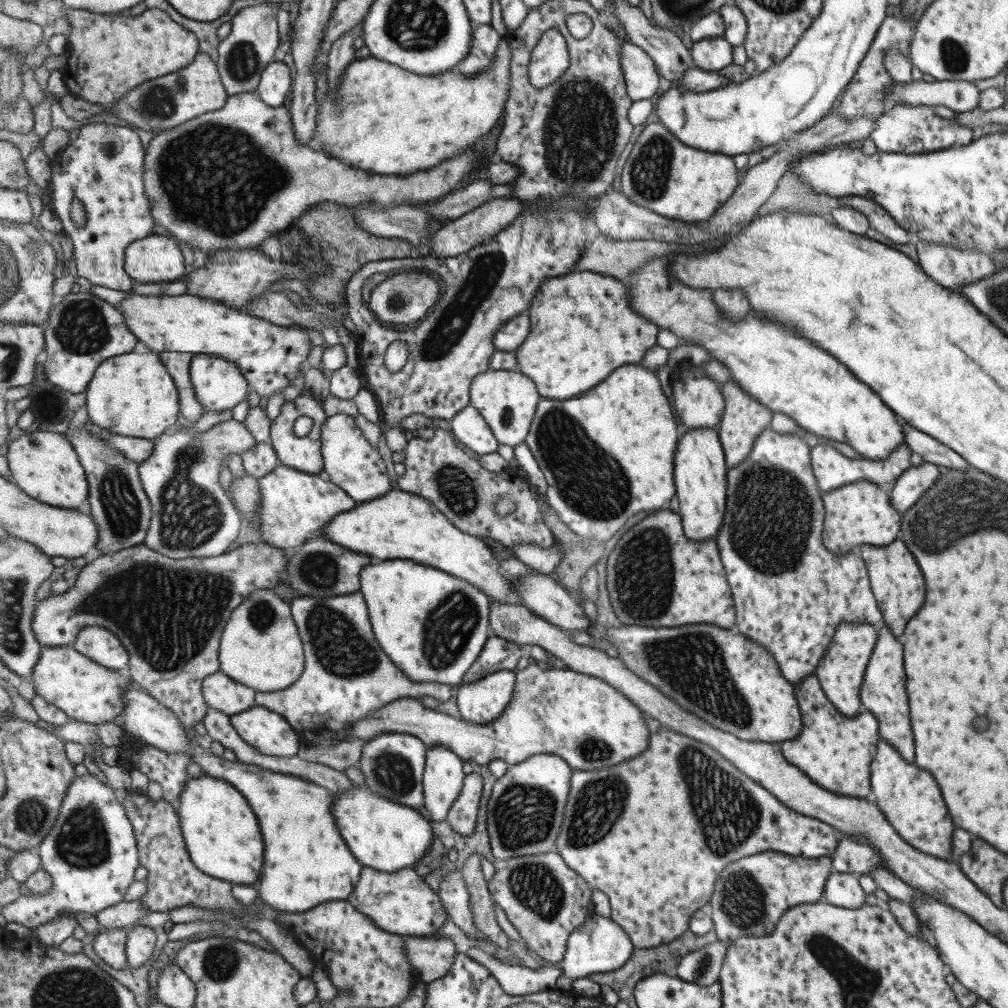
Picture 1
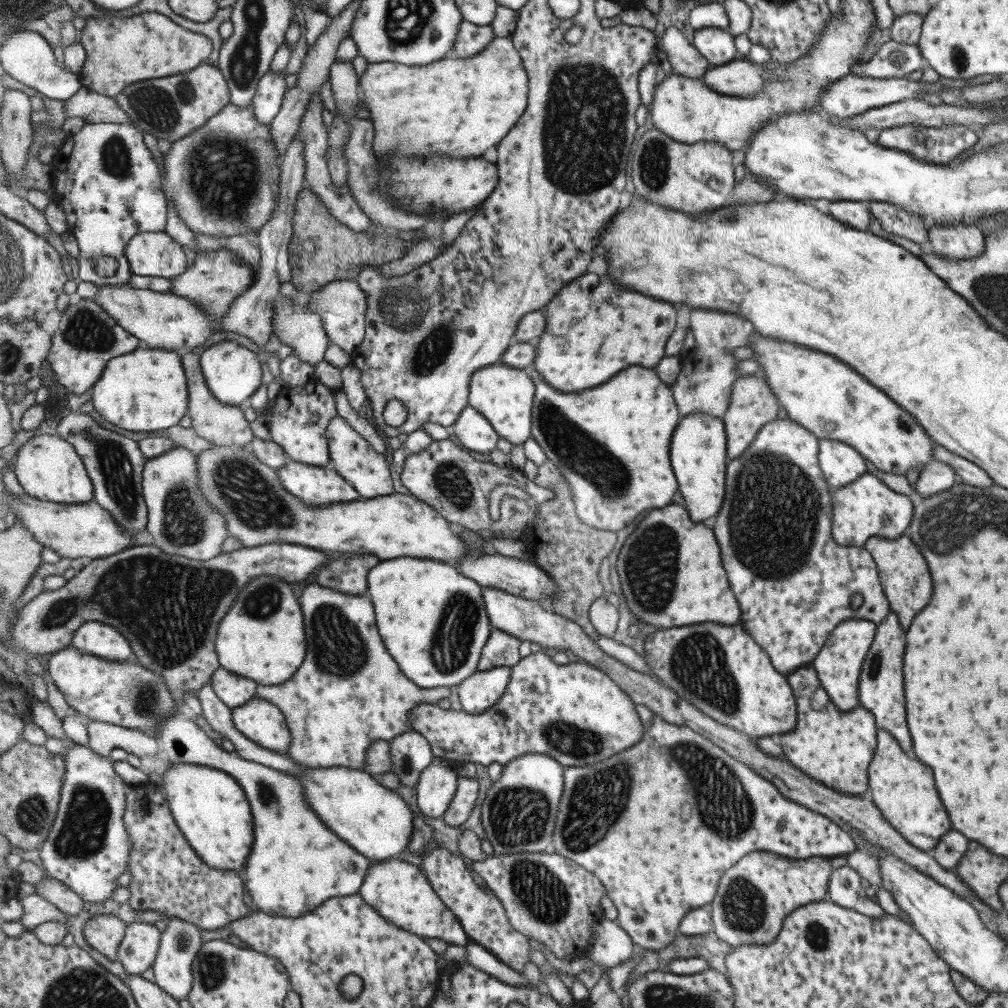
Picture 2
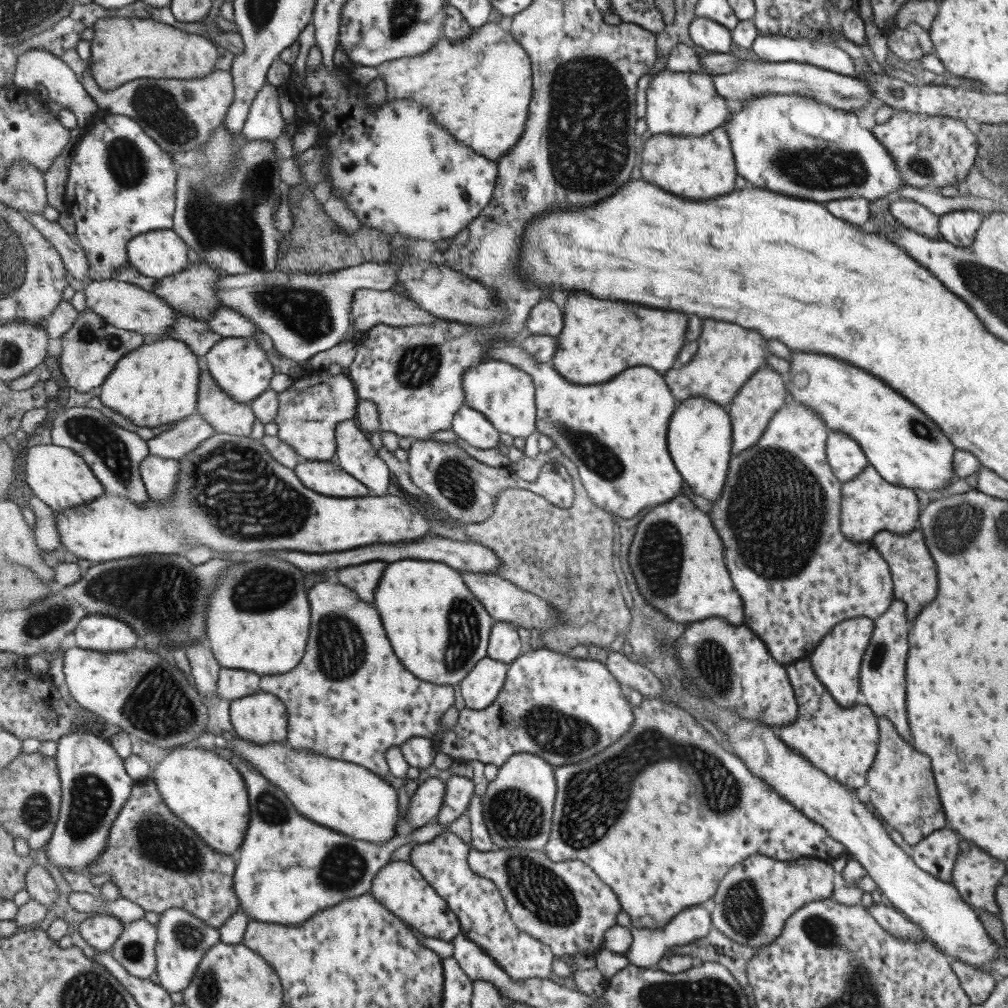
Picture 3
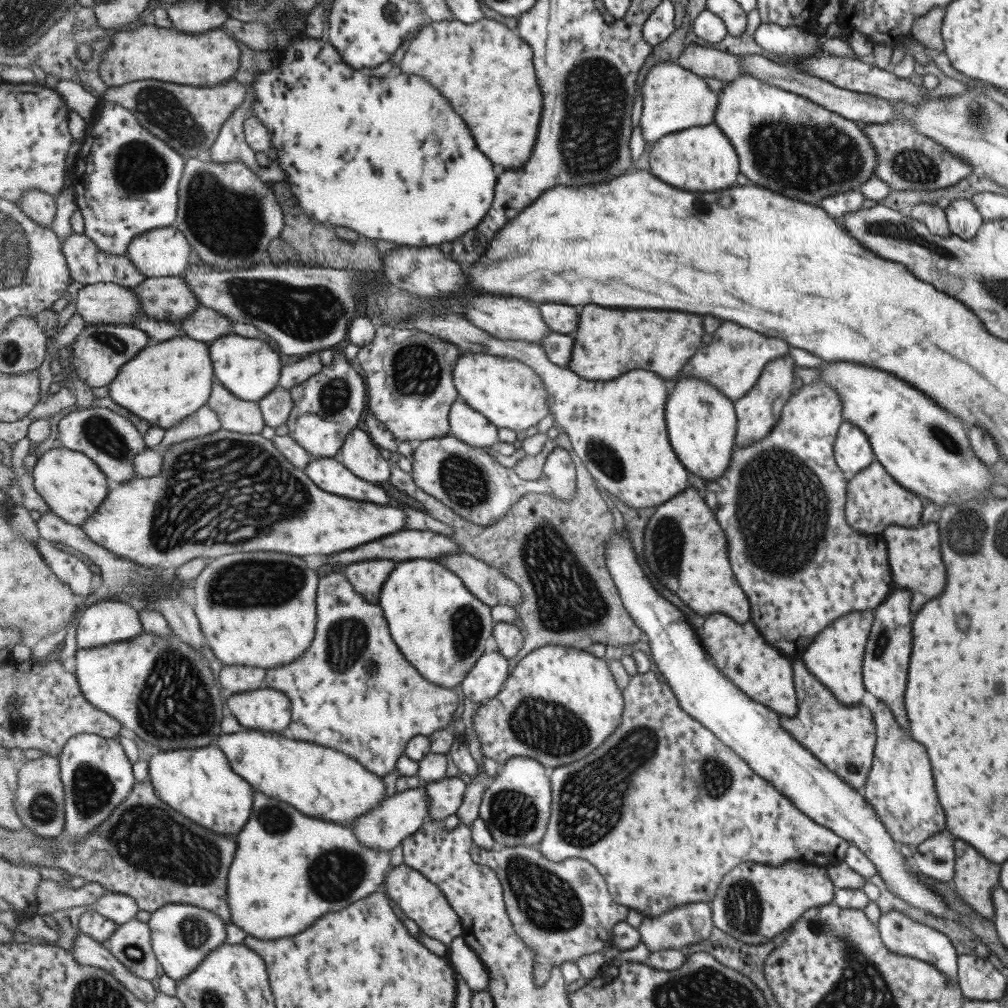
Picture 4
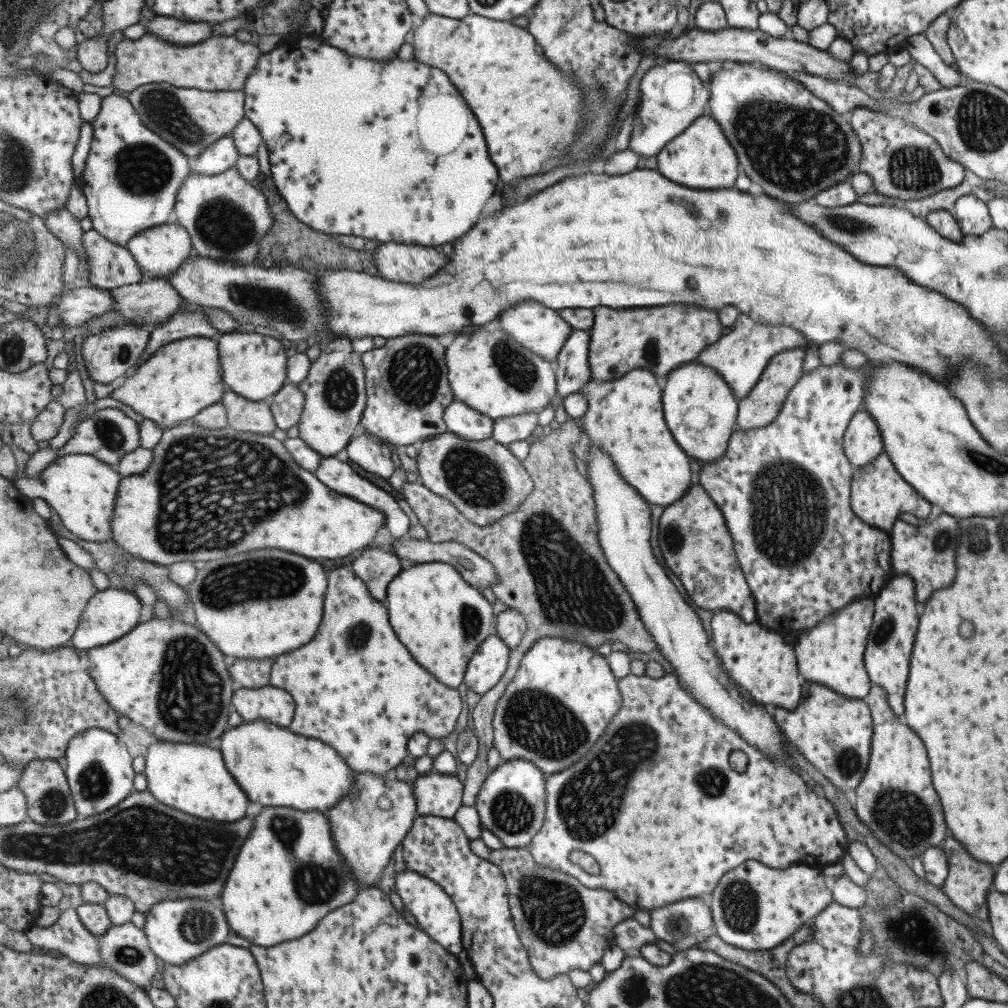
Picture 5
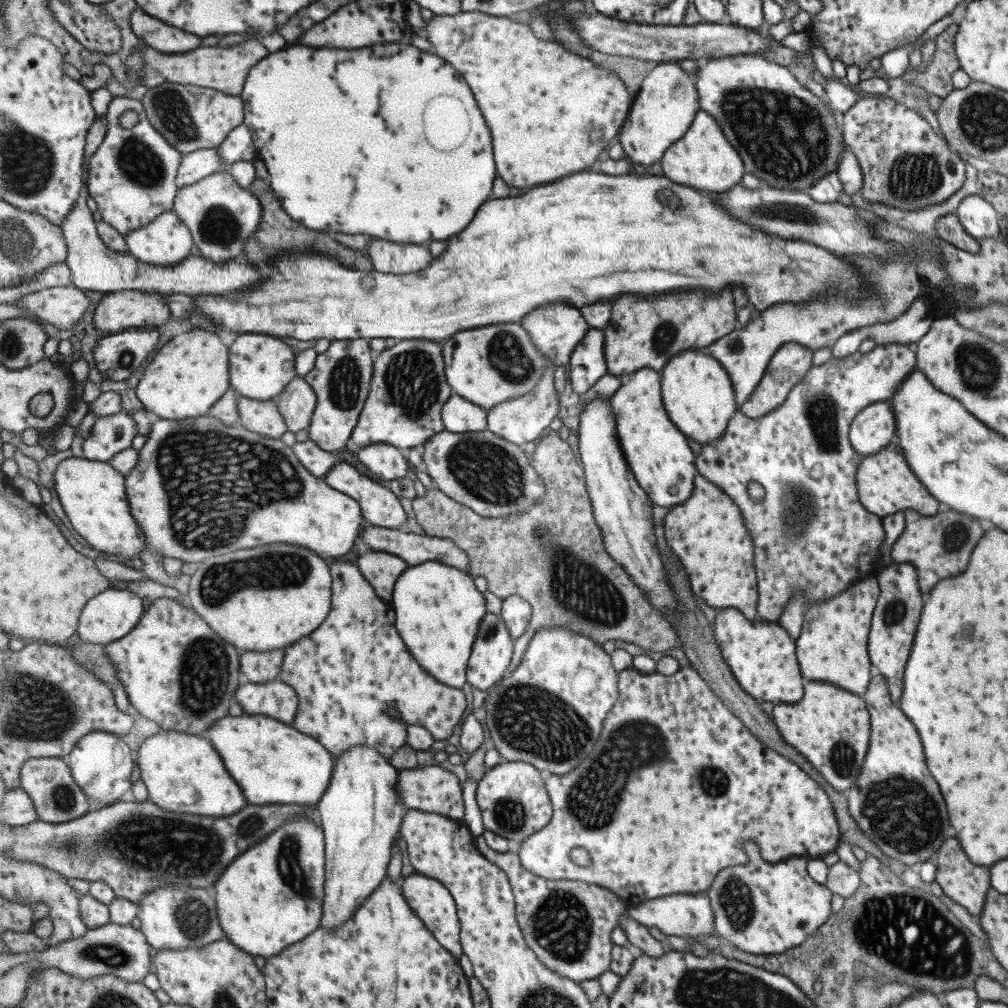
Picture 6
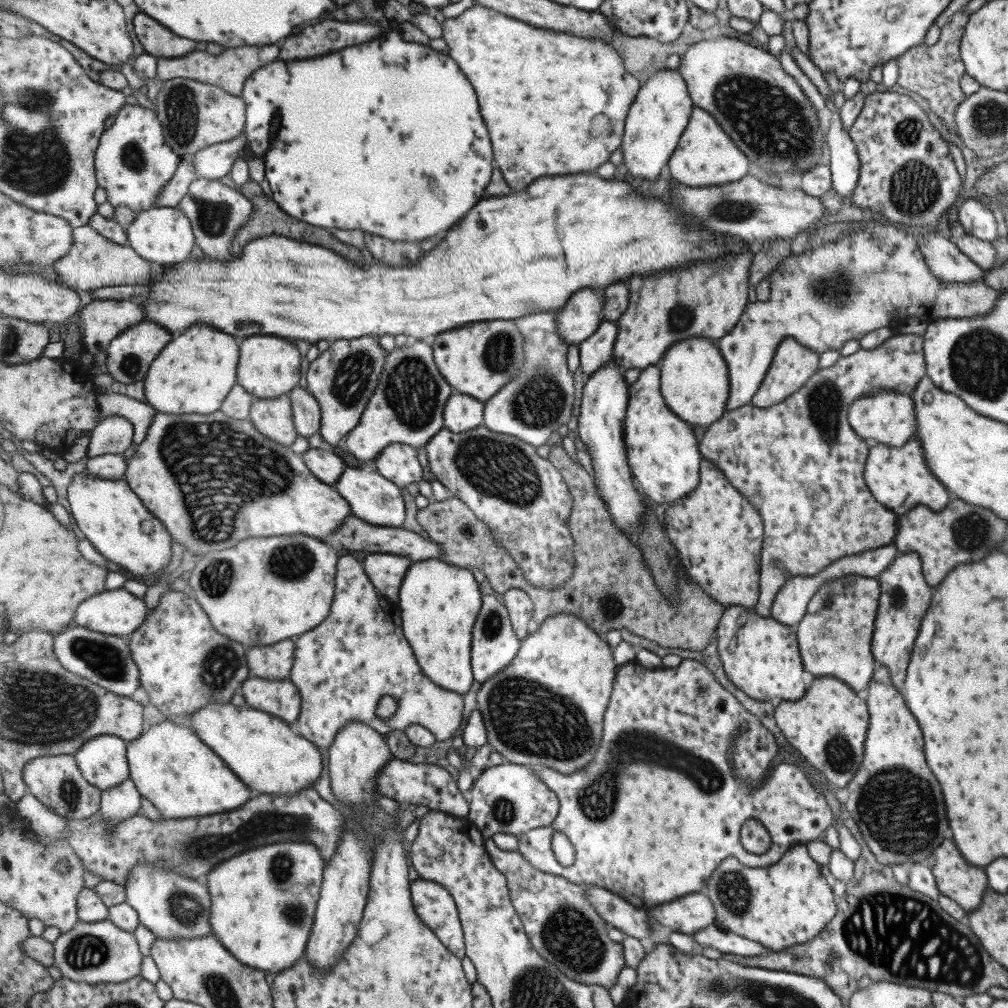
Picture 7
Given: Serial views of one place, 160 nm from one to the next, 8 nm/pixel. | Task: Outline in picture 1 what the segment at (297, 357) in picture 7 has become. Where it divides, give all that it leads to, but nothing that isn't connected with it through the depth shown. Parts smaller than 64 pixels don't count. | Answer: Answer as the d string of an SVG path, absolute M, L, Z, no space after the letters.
M195 355L190 371L197 398L206 410L231 410L251 392L246 375L227 359Z

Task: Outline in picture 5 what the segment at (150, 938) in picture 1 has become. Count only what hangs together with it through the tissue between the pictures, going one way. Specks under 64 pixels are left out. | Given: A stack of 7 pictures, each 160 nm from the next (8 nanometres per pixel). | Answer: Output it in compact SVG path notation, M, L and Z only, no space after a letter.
M128 922L124 925L113 925L105 934L100 936L101 954L106 966L113 969L123 978L134 982L139 987L148 989L159 977L158 955L150 947L150 939L144 928Z

